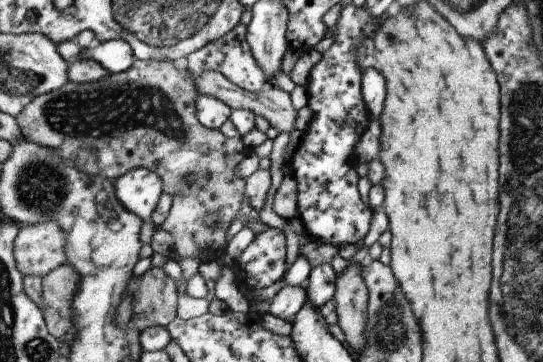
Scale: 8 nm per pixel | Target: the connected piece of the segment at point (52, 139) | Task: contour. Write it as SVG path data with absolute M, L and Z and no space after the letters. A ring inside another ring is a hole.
M136 59L132 64L132 67L122 73L111 73L107 78L95 81L94 83L83 84L69 81L64 87L61 87L56 91L39 95L34 101L32 101L32 103L29 103L25 107L22 110L22 113L17 115L16 118L20 124L22 133L28 141L56 150L60 154L60 157L68 160L79 170L83 170L83 172L88 175L102 176L115 181L125 173L131 172L136 168L147 167L148 169L156 170L156 173L159 173L159 176L163 179L164 193L170 194L173 197L173 206L171 207L170 215L162 225L162 228L174 237L175 249L172 253L176 253L175 259L178 259L178 261L182 259L182 257L191 257L198 263L202 263L221 260L226 247L228 247L228 244L226 245L226 239L228 239L228 227L232 225L234 219L237 219L237 215L245 210L245 200L247 199L245 189L247 181L236 175L236 165L240 165L240 161L246 157L250 149L248 149L242 137L229 138L227 135L224 135L224 132L221 129L217 130L216 128L209 128L199 120L197 101L199 100L201 93L198 91L198 88L189 73L190 71L188 71L187 65L183 65L182 63L175 63L170 60L161 62L158 60ZM210 213L214 213L217 216L214 227L209 227L206 225L206 221L204 221Z

